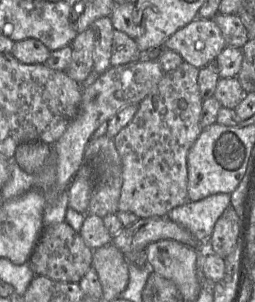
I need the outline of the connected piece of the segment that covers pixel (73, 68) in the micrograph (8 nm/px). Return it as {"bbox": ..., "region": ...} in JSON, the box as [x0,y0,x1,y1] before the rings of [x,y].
{"bbox":[65,28,94,84],"region":[[[91,28],[77,34],[72,43],[72,57],[65,73],[82,84],[93,71],[94,34]]]}

